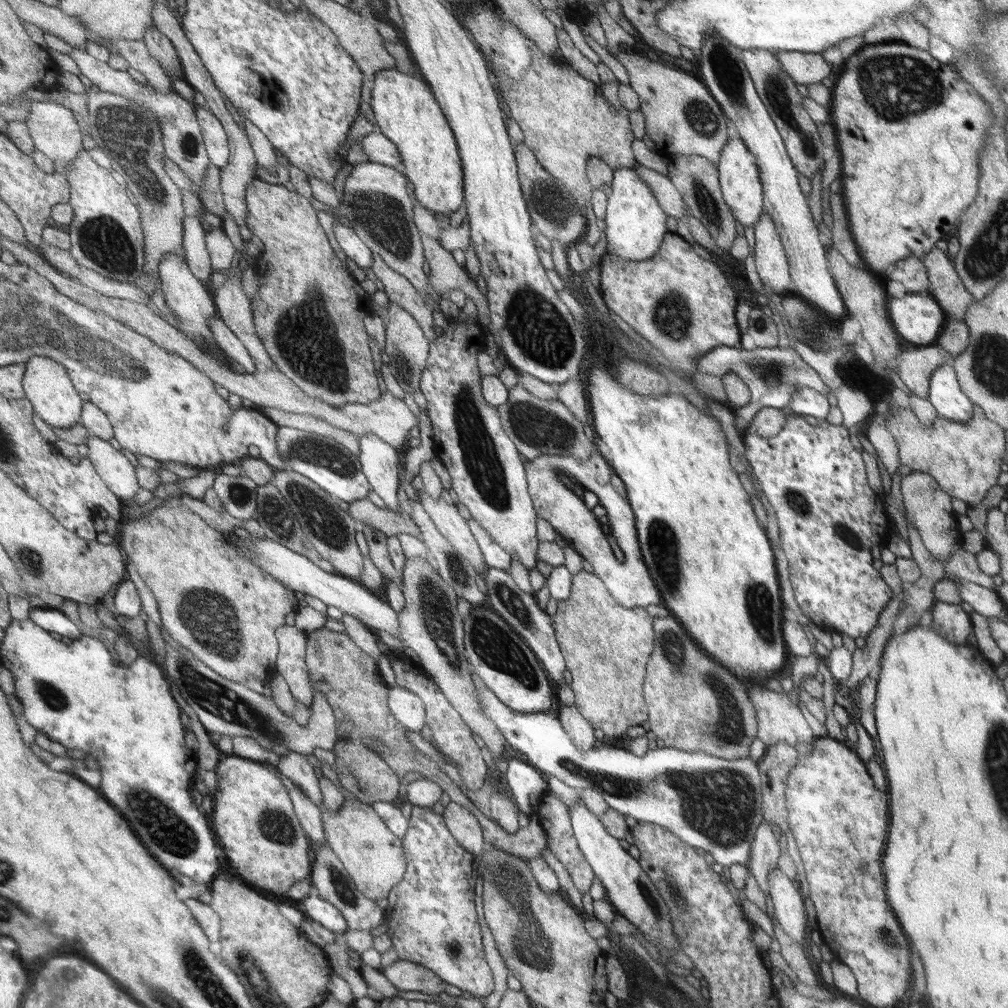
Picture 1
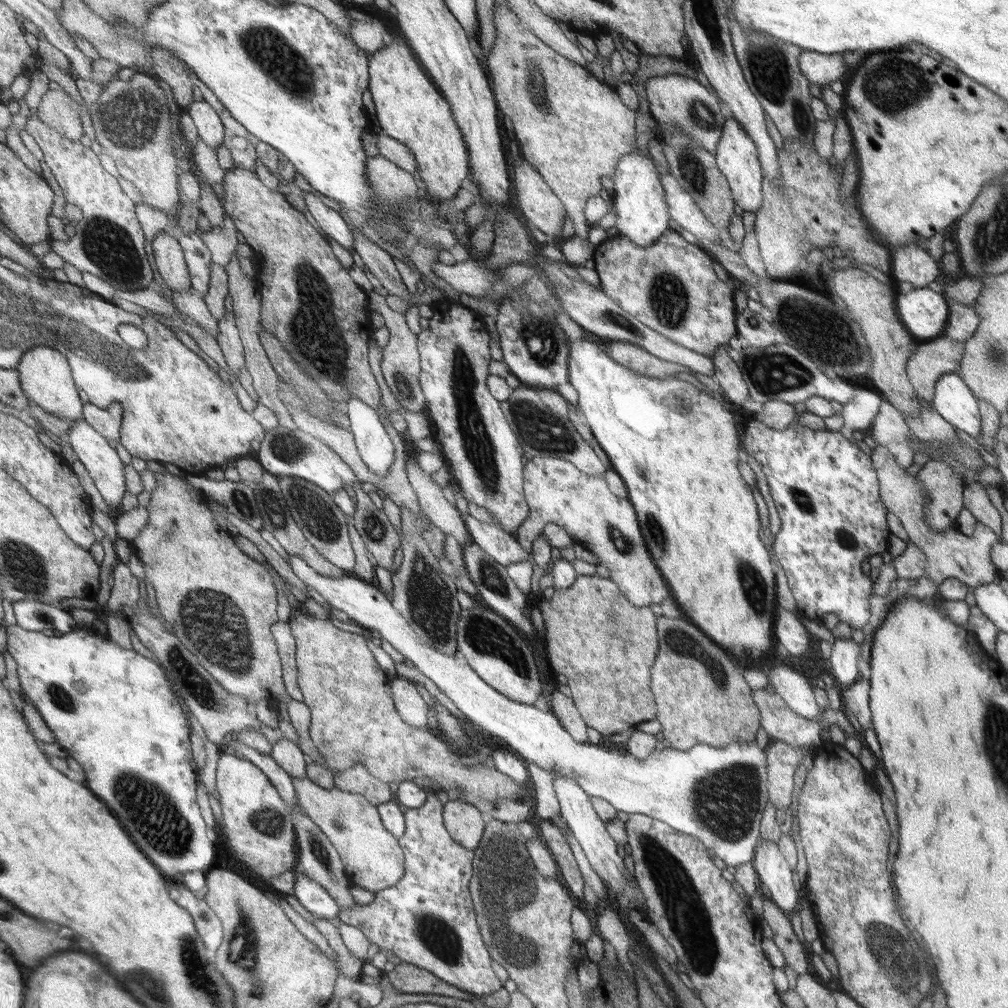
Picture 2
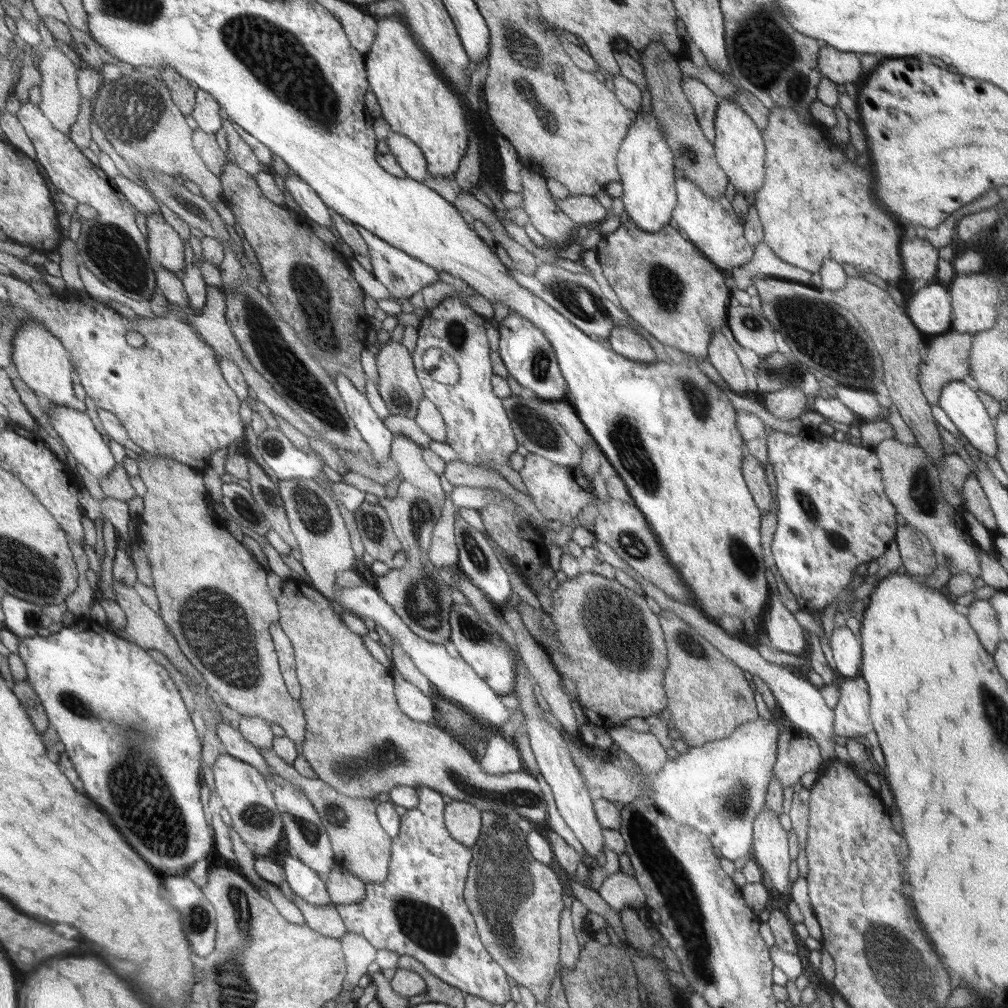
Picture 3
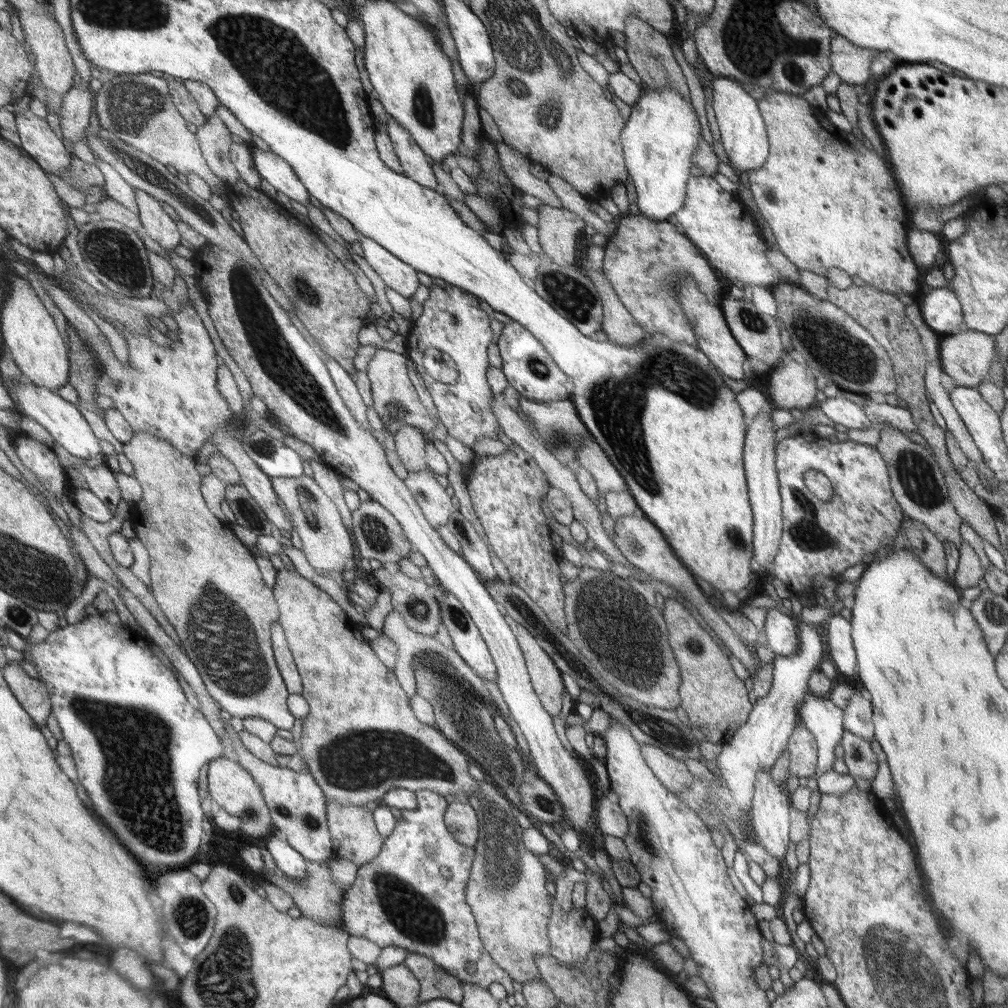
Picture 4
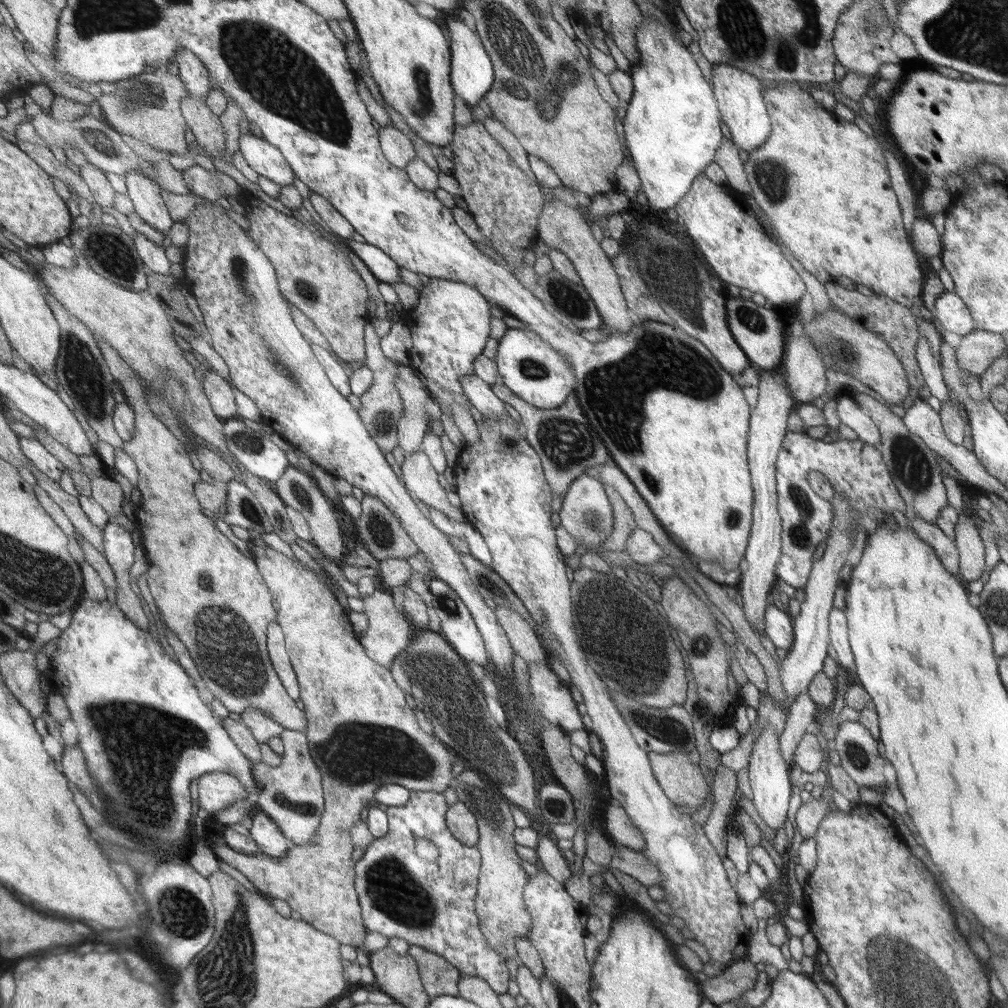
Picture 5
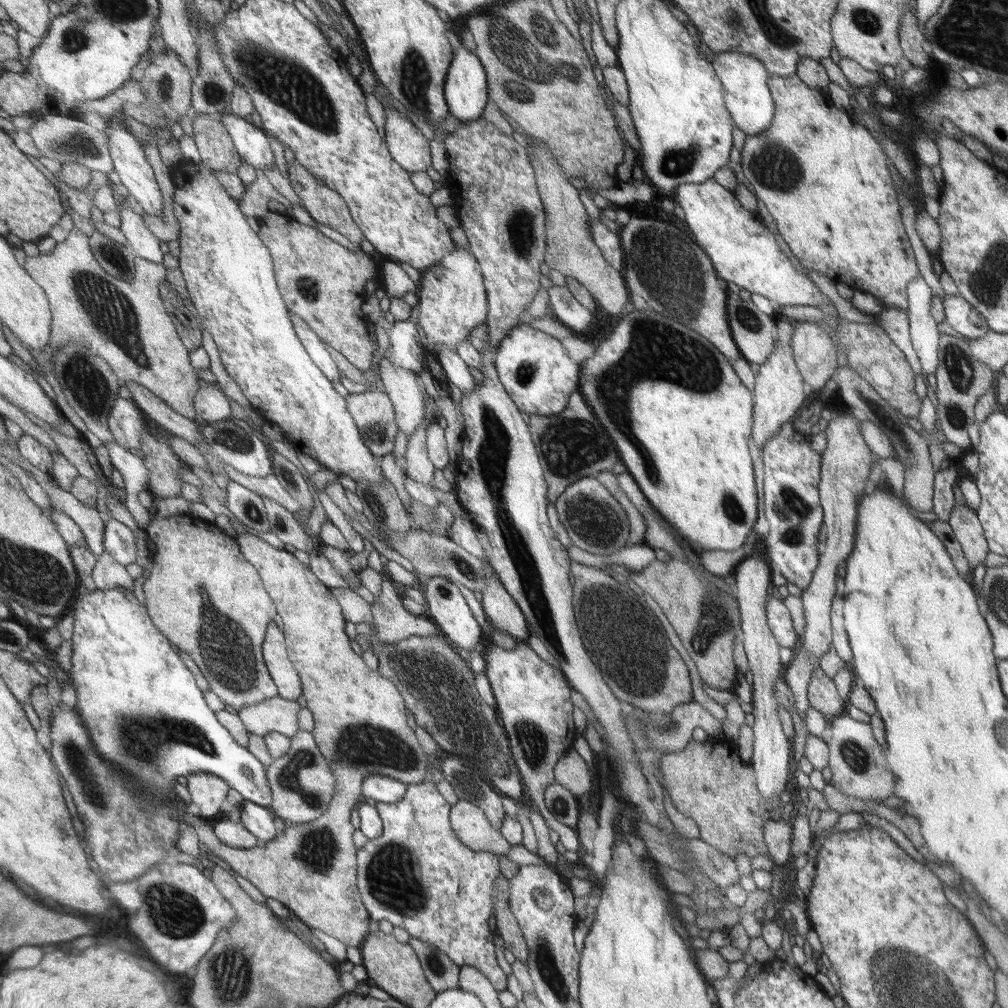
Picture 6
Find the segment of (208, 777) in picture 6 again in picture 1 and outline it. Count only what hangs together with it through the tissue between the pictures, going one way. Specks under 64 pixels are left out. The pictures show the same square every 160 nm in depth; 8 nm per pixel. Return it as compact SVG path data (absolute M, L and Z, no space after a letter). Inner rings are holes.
M235 754L227 755L216 770L220 784L212 794L213 797L213 826L221 839L224 855L229 856L230 864L239 870L241 878L254 889L266 891L281 897L289 896L289 890L313 874L311 863L312 840L306 833L288 787L280 779L280 775L267 764L253 761Z

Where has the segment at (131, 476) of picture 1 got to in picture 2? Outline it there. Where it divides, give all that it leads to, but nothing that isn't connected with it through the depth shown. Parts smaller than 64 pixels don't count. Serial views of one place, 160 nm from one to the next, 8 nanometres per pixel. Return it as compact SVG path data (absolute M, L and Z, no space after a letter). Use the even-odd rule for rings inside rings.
M84 418L72 422L70 439L67 441L75 458L81 462L84 469L88 472L105 504L113 513L120 513L124 496L128 493L128 486L125 479L125 466L121 462L115 447L113 448L113 445L109 444L108 439L104 438L91 424L88 424Z

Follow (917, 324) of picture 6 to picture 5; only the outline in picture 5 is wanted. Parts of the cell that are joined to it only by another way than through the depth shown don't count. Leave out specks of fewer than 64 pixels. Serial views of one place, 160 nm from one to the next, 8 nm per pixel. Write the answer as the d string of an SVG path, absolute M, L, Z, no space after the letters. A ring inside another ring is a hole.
M918 329L918 339L916 342L915 358L923 377L925 386L929 388L930 396L939 400L940 404L949 402L949 393L946 391L945 383L942 379L940 364L931 353L931 346Z

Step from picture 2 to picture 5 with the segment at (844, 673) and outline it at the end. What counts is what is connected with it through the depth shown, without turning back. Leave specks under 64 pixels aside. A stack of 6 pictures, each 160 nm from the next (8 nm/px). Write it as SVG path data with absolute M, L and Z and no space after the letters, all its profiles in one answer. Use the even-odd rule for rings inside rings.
M832 607L828 614L829 646L837 653L840 665L853 672L854 656L848 642L848 632L844 612Z

